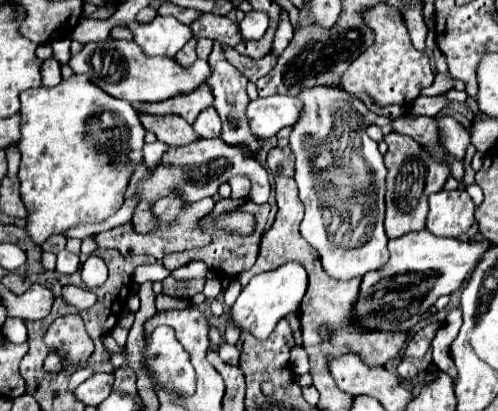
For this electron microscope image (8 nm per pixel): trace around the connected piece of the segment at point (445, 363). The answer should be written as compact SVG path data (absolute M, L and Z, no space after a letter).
M454 308L454 310L448 312L446 320L444 320L442 326L438 328L438 332L436 332L436 336L434 336L434 342L432 342L434 362L436 362L436 366L438 366L442 372L446 372L446 374L452 378L452 382L456 382L458 370L456 370L454 362L452 362L450 356L448 356L448 346L450 346L450 344L454 342L454 338L458 336L460 326L462 326L462 312L460 312L460 308Z

